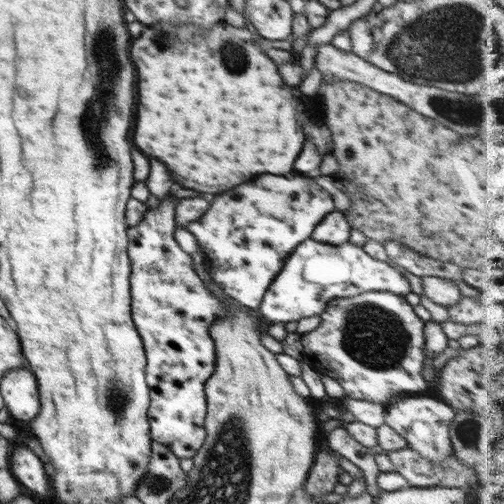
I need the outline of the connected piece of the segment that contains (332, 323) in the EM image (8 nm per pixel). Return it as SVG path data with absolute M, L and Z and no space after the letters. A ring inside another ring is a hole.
M364 292L350 298L336 298L320 314L321 322L313 331L301 335L303 354L310 365L322 375L334 378L344 389L345 395L356 400L367 400L386 405L400 399L398 394L404 392L422 392L428 387L422 370L424 370L425 322L420 319L404 295L391 292Z

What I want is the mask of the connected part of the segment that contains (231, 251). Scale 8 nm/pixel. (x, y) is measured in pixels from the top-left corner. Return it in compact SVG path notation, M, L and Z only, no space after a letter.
M266 174L216 196L199 220L178 228L194 235L198 251L206 256L209 276L222 290L240 304L257 310L292 251L310 238L319 222L334 210L332 196L314 180Z

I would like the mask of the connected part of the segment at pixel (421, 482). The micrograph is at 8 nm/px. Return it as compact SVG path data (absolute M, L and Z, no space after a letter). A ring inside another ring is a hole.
M404 448L383 452L394 465L394 471L415 488L470 488L477 482L478 471L466 467L452 454L443 464L430 463L415 450Z

